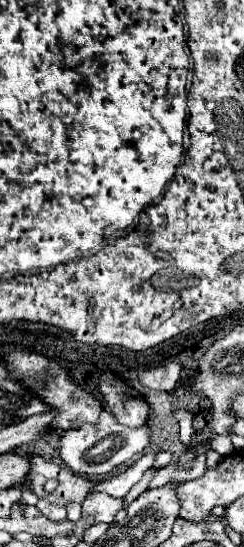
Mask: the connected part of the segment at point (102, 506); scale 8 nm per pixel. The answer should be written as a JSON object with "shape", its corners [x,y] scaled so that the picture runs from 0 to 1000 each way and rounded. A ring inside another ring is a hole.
{"shape":[[[373,899],[336,927],[340,943],[373,943],[389,954],[463,958],[480,936],[504,929],[504,914],[463,910],[439,899]]]}

